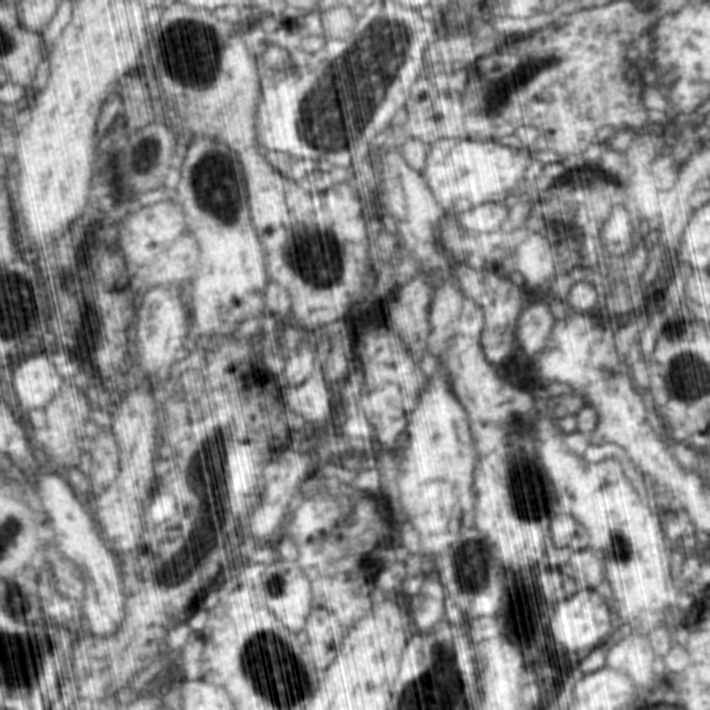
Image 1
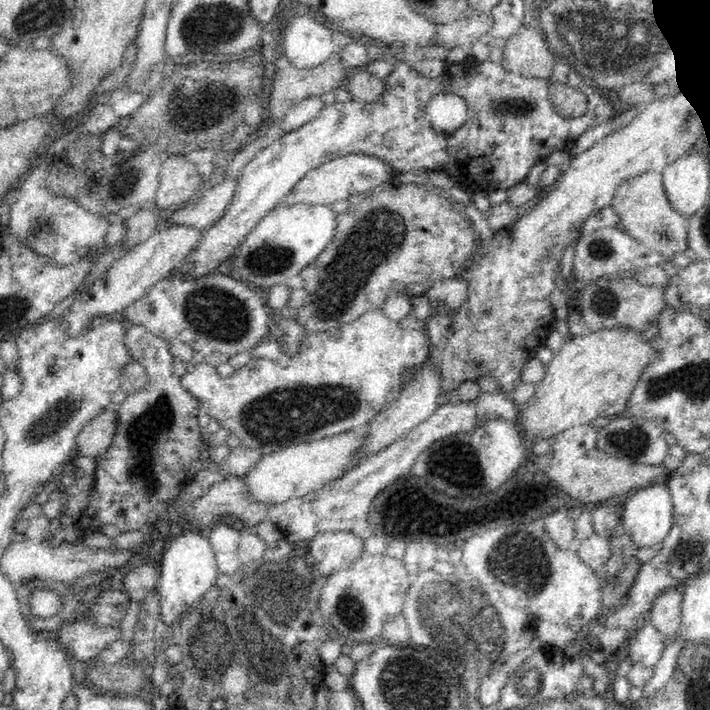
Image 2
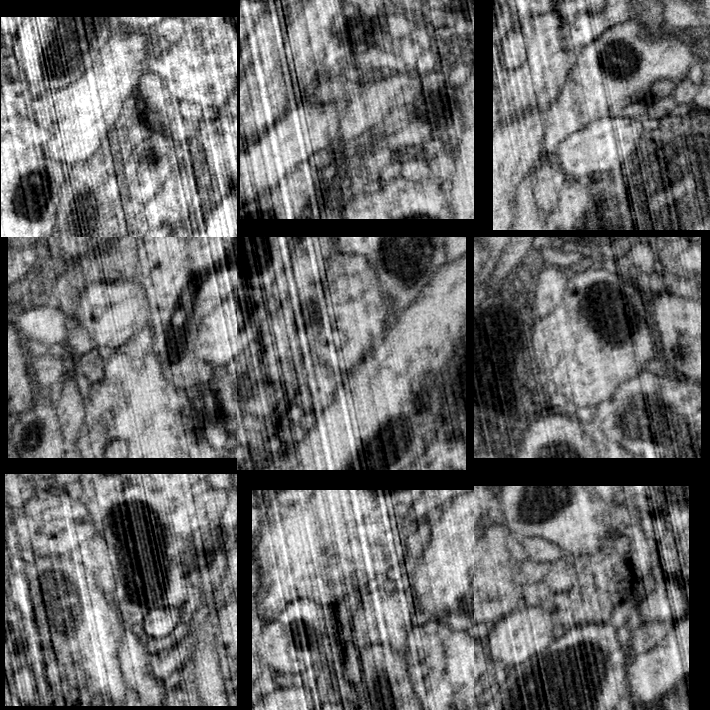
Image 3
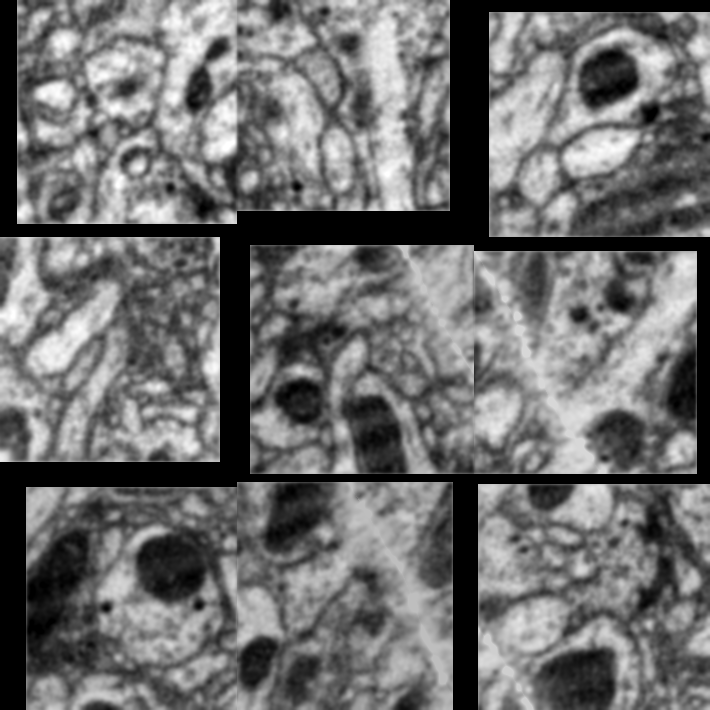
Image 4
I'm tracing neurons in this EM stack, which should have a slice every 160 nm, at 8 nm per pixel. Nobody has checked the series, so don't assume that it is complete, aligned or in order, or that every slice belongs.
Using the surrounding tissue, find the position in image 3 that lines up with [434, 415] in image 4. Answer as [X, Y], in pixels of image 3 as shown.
[428, 649]

